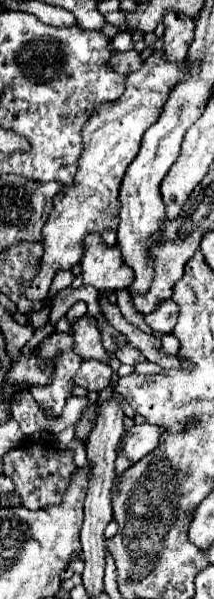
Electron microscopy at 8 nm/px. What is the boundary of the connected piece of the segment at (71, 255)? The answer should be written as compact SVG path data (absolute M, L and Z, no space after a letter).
M152 53L144 65L126 77L126 91L118 101L102 103L98 111L82 127L84 151L78 159L78 173L72 185L66 185L54 197L54 209L50 219L42 229L44 255L40 259L34 279L26 285L24 295L30 299L34 311L40 311L46 303L52 279L58 271L70 271L84 253L82 239L88 233L98 233L108 245L116 245L118 213L120 213L120 181L126 173L126 167L138 155L138 147L144 131L160 117L162 105L168 99L168 93L174 85L188 77L188 63L166 63L162 53Z

